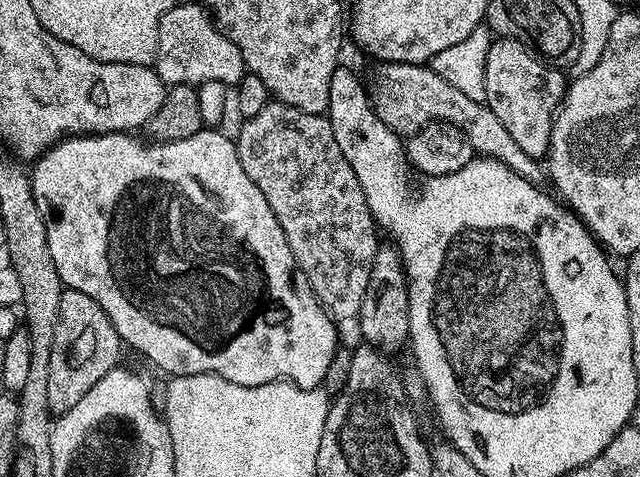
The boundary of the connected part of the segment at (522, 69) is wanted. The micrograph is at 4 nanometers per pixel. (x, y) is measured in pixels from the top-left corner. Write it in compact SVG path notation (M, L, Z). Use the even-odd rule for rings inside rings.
M496 37L485 56L485 96L497 120L505 124L509 136L521 144L521 152L542 159L551 139L551 120L565 93L565 78L550 74L548 67L527 47L511 38Z

